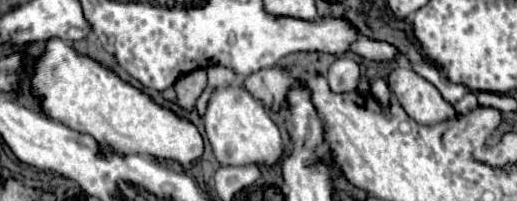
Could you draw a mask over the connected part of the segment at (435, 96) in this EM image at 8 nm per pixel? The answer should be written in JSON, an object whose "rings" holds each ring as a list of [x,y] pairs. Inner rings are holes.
{"rings":[[[395,67],[389,73],[389,87],[407,115],[417,123],[431,125],[457,115],[453,105],[447,105],[447,101],[439,97],[439,89],[419,77],[411,67]]]}

